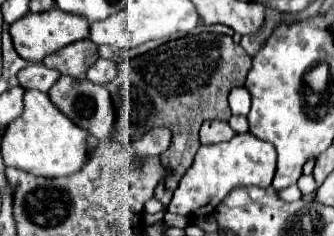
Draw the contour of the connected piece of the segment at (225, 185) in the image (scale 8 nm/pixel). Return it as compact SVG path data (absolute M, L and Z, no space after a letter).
M236 134L228 142L200 146L192 166L182 176L172 202L168 204L168 212L176 212L182 216L192 214L210 214L232 188L238 186L260 186L266 188L272 184L276 170L276 150L272 150L270 142L252 138L252 134Z

